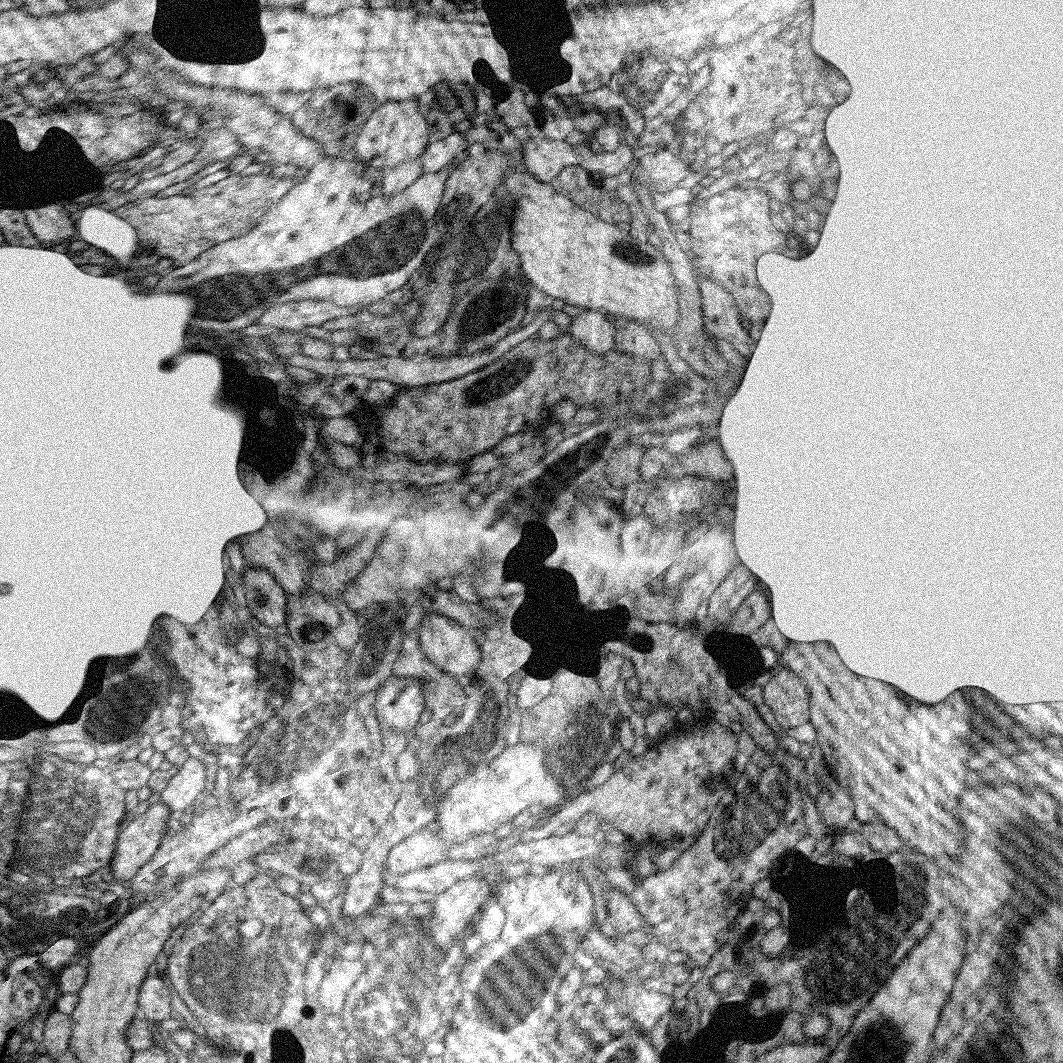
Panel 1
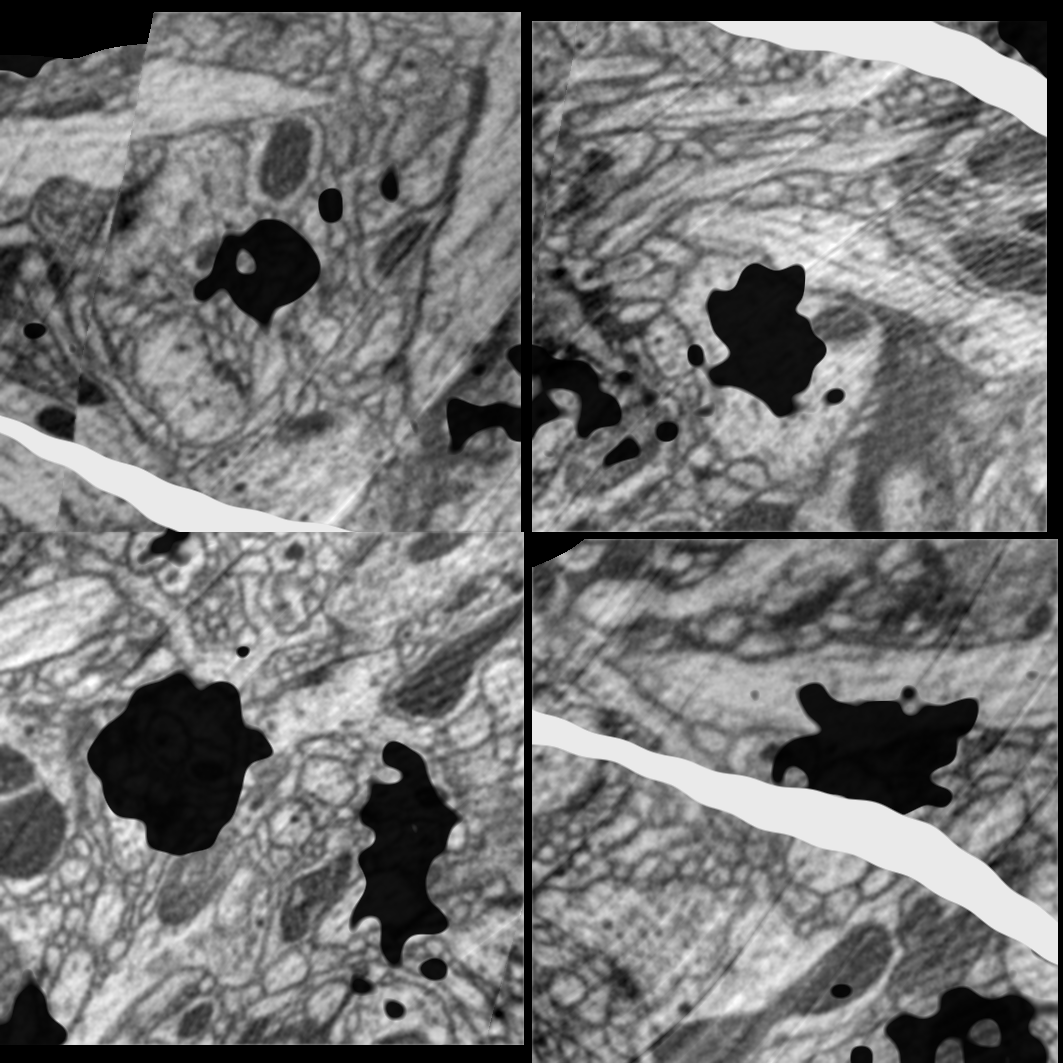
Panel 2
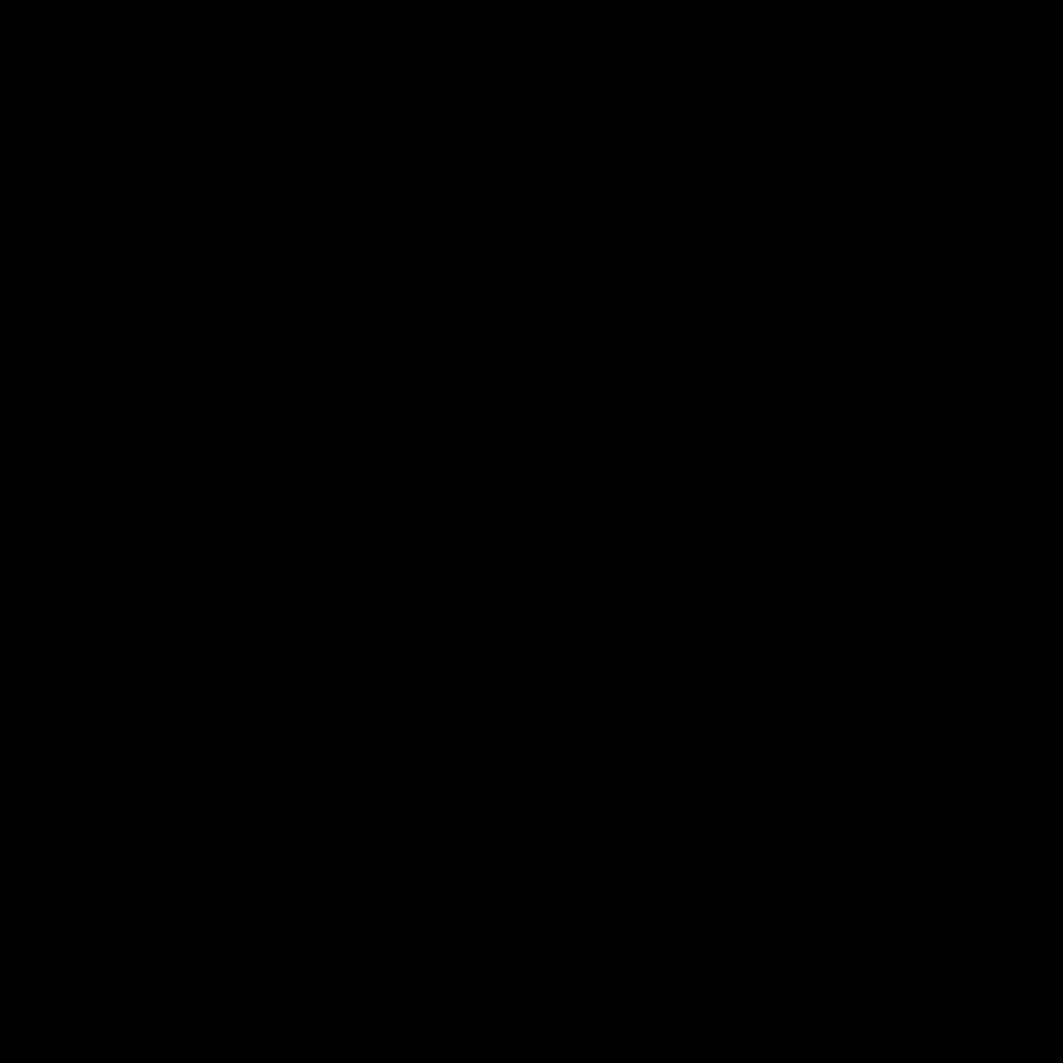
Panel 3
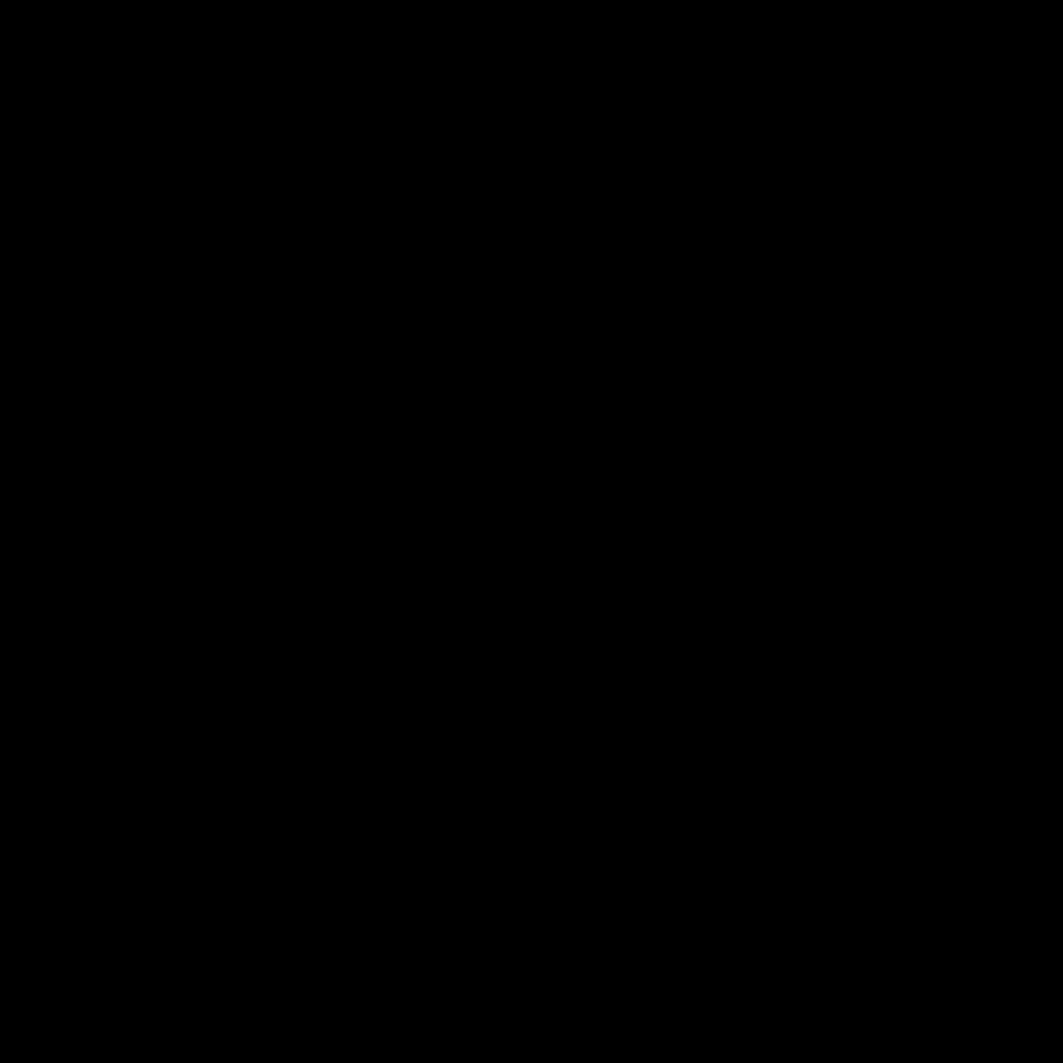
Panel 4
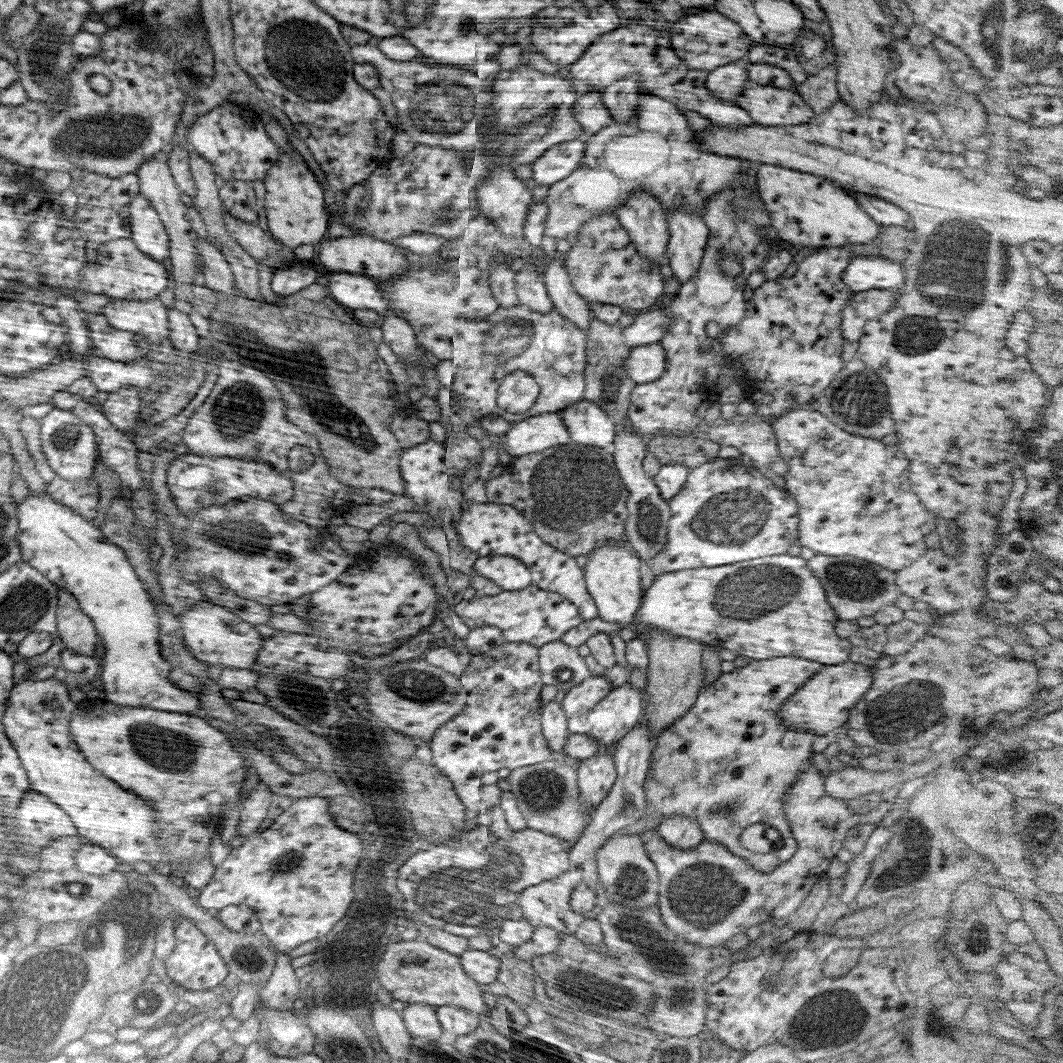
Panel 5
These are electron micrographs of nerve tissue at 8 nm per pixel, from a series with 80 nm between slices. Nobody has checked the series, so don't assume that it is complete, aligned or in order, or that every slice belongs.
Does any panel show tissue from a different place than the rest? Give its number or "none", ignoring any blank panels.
5

